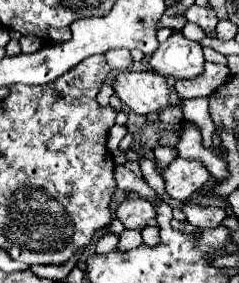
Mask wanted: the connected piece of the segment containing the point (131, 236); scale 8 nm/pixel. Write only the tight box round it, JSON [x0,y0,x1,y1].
[118,228,142,250]

